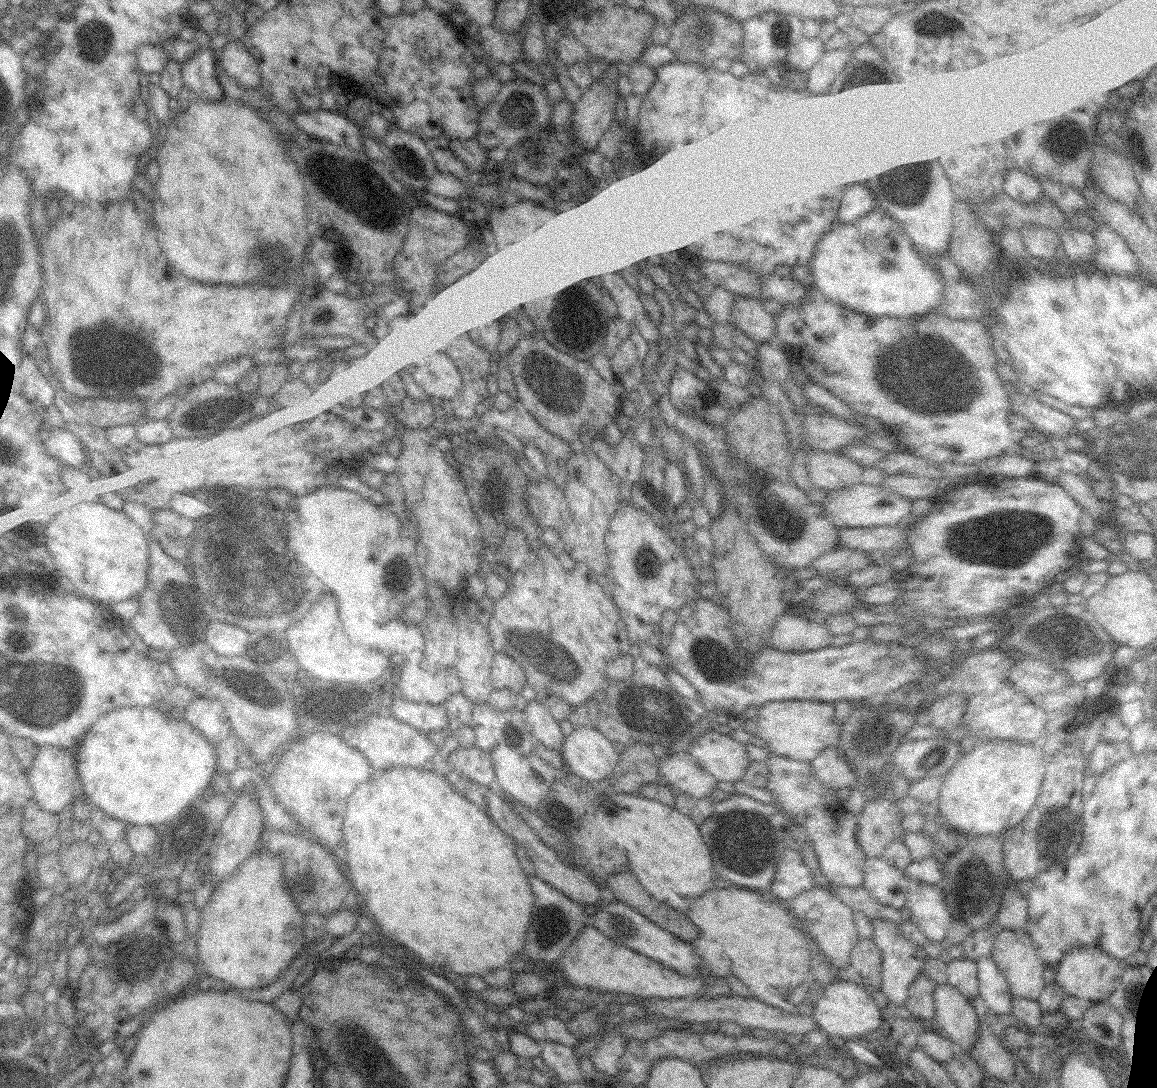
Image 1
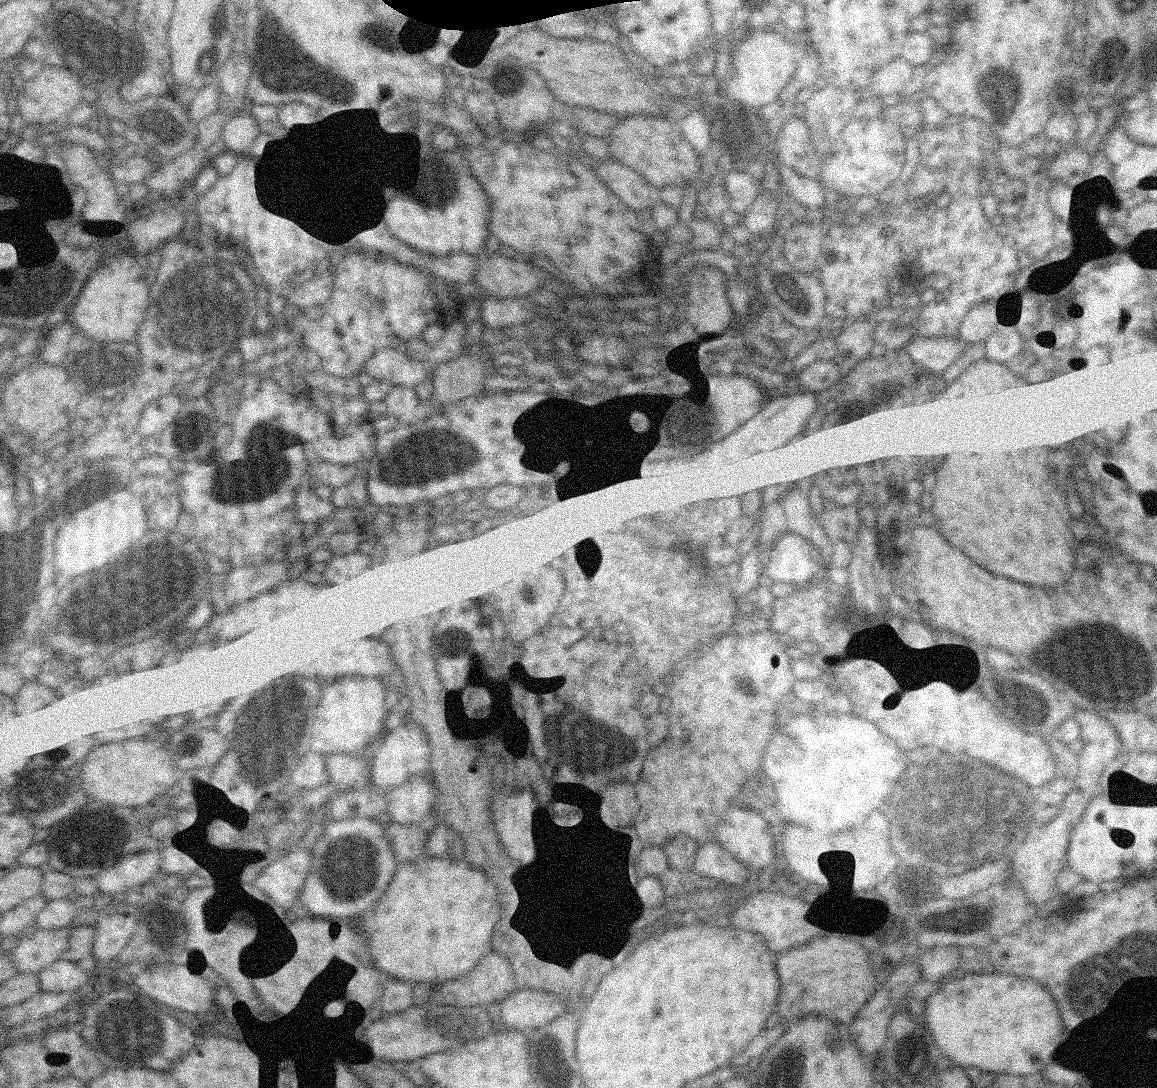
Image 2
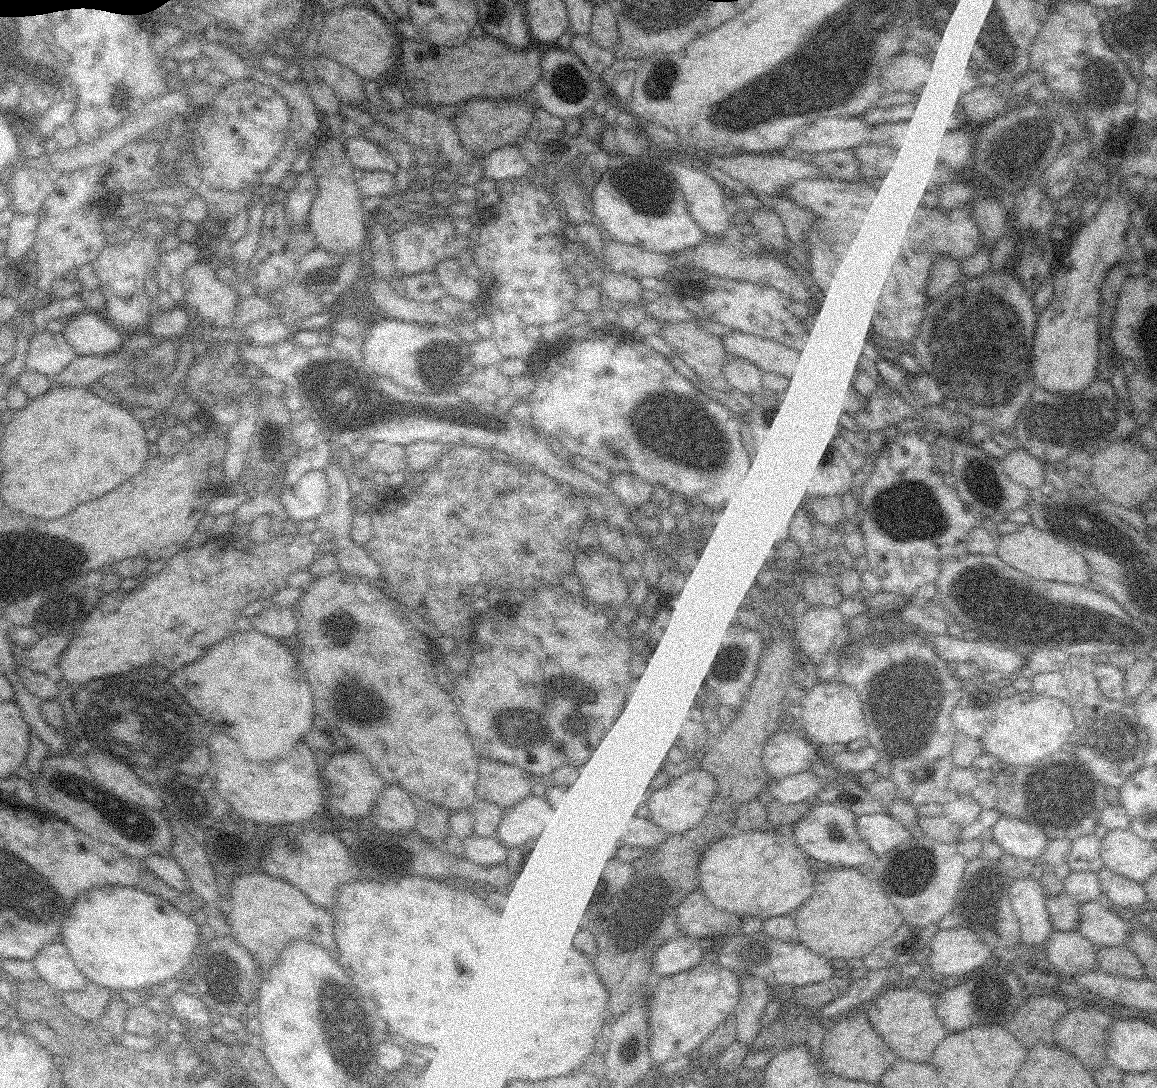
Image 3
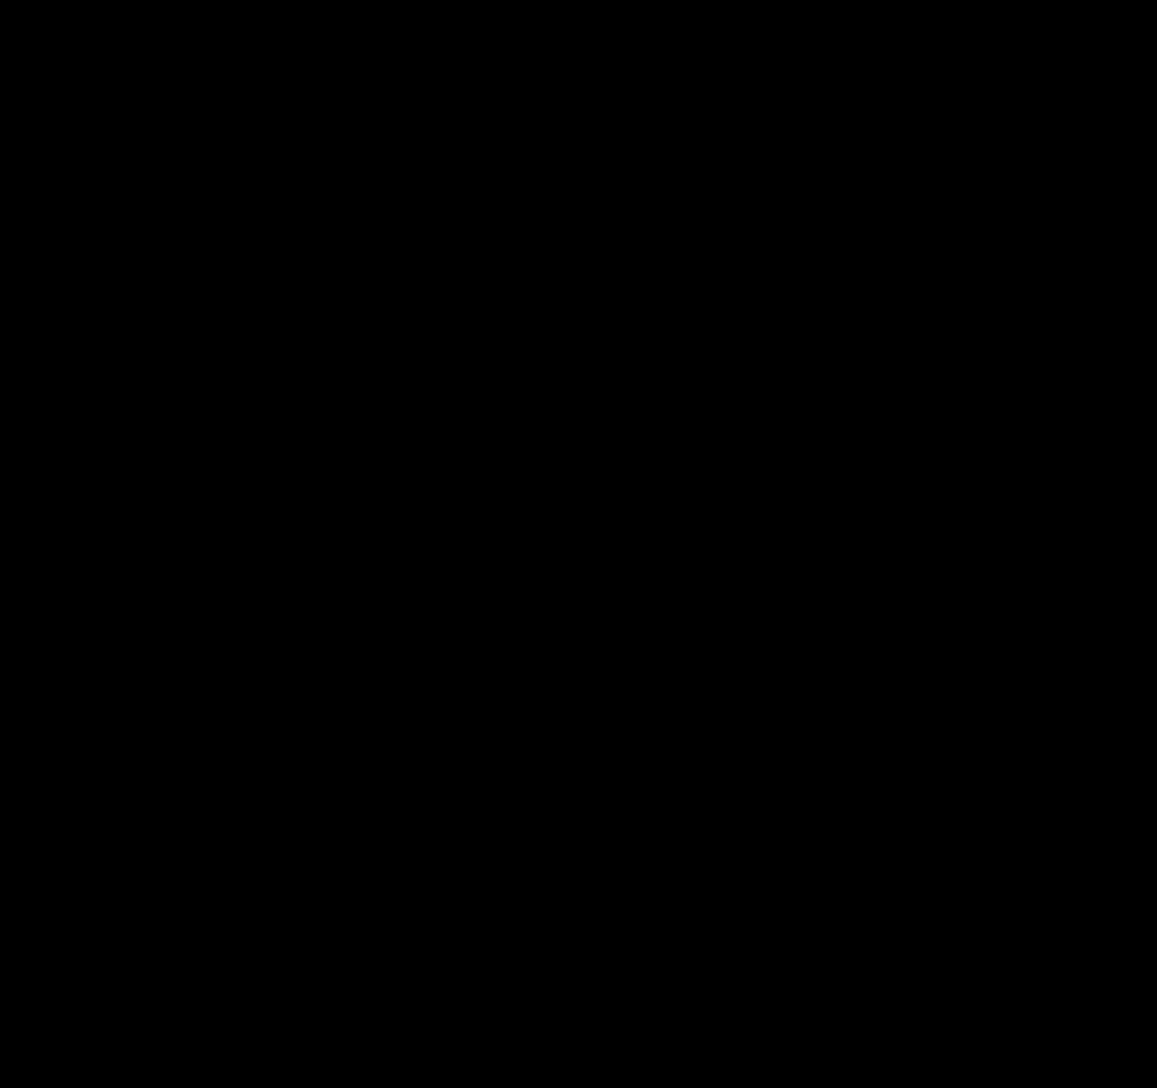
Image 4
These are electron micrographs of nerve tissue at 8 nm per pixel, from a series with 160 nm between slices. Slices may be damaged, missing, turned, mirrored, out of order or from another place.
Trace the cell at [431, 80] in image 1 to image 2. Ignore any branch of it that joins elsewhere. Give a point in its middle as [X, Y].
[856, 268]

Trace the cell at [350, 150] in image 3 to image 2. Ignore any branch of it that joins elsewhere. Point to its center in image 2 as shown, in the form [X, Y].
[740, 188]

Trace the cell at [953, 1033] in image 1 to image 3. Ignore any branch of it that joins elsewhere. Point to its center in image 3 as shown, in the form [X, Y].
[1106, 930]

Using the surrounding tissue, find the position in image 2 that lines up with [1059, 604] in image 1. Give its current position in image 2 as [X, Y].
[164, 541]

